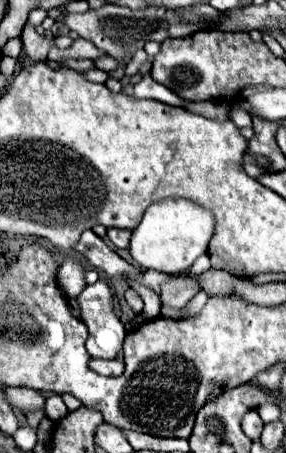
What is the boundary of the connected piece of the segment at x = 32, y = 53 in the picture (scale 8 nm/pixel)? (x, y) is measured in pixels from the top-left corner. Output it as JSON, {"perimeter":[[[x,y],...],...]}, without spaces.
{"perimeter":[[[26,24],[24,32],[22,32],[22,42],[24,42],[24,50],[26,50],[26,58],[30,62],[46,62],[48,58],[48,50],[56,46],[58,48],[68,48],[72,45],[73,40],[69,36],[58,36],[53,38],[44,38],[40,34],[36,34],[32,24]]]}

